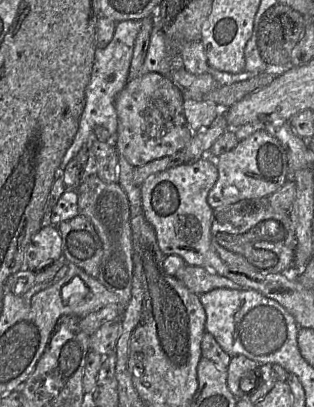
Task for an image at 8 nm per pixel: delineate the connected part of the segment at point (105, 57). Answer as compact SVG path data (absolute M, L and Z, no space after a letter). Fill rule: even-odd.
M125 20L116 23L113 39L102 49L96 48L95 60L90 81L85 91L85 106L80 118L79 128L73 143L65 153L57 170L57 177L61 176L67 164L80 152L82 147L89 143L97 127L105 127L110 135L111 142L117 134L118 117L115 109L116 96L123 90L129 81L129 69L137 35L141 28L141 20Z

